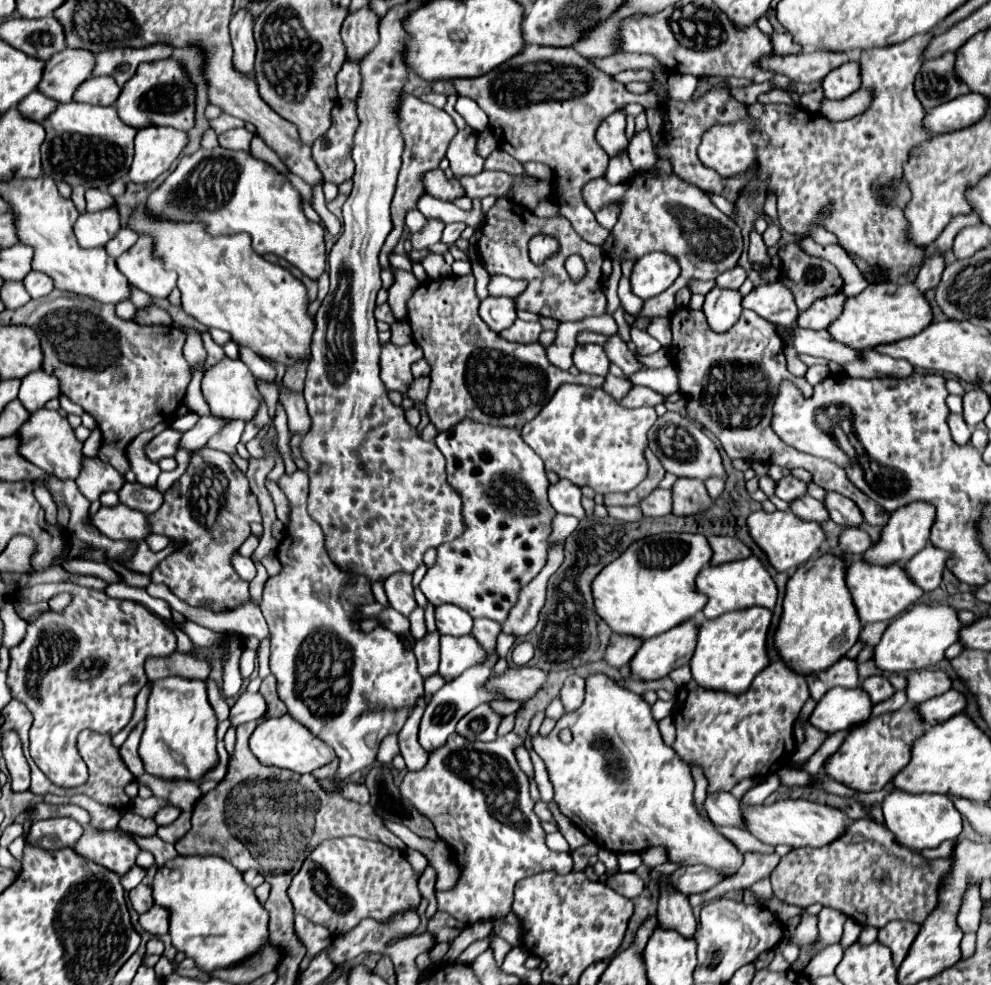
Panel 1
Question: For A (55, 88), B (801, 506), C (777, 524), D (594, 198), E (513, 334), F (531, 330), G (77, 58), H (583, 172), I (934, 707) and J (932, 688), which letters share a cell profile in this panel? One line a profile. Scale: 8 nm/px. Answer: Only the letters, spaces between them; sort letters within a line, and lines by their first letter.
A G
B
C
D
E F
H
I
J

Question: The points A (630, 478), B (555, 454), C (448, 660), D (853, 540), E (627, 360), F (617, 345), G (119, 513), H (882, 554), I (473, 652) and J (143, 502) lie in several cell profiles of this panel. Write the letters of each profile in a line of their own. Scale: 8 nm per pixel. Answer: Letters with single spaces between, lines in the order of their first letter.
A B
C I
D
E F
G
H
J

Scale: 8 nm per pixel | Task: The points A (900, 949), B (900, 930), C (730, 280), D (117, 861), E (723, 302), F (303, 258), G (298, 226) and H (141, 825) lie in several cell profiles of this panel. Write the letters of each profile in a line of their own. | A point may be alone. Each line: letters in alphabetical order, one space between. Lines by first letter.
A B
C
D
E
F G
H

